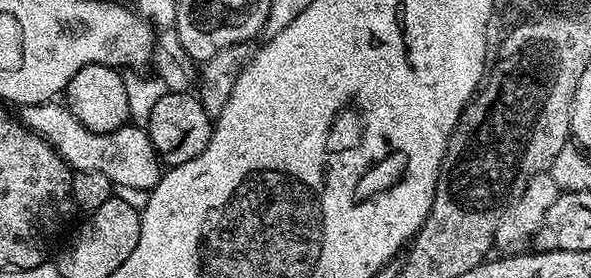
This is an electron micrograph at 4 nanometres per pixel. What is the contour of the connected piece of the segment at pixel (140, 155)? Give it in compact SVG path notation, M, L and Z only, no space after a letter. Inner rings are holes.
M55 99L40 105L22 106L21 120L38 137L44 137L74 172L97 171L105 175L112 186L137 187L150 191L165 172L153 143L147 138L146 128L139 128L138 125L128 123L108 133L91 131L77 119L77 115L71 113L66 104Z

